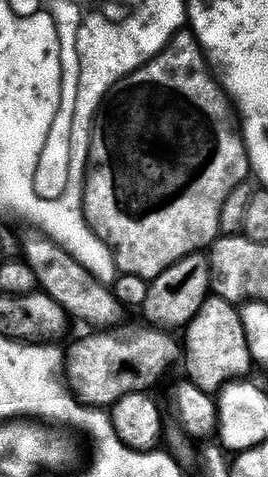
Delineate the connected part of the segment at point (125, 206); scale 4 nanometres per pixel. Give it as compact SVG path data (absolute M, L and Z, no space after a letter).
M181 30L153 60L147 60L141 68L119 80L100 105L96 123L92 125L92 145L88 151L88 170L84 177L84 217L88 219L88 225L94 235L112 251L117 269L123 275L137 276L151 282L187 256L211 249L221 235L222 206L226 206L235 188L240 188L246 183L251 172L248 147L244 145L241 121L234 118L234 105L228 93L220 87L219 80L210 71L208 59L204 57L204 51L196 35L191 30Z

